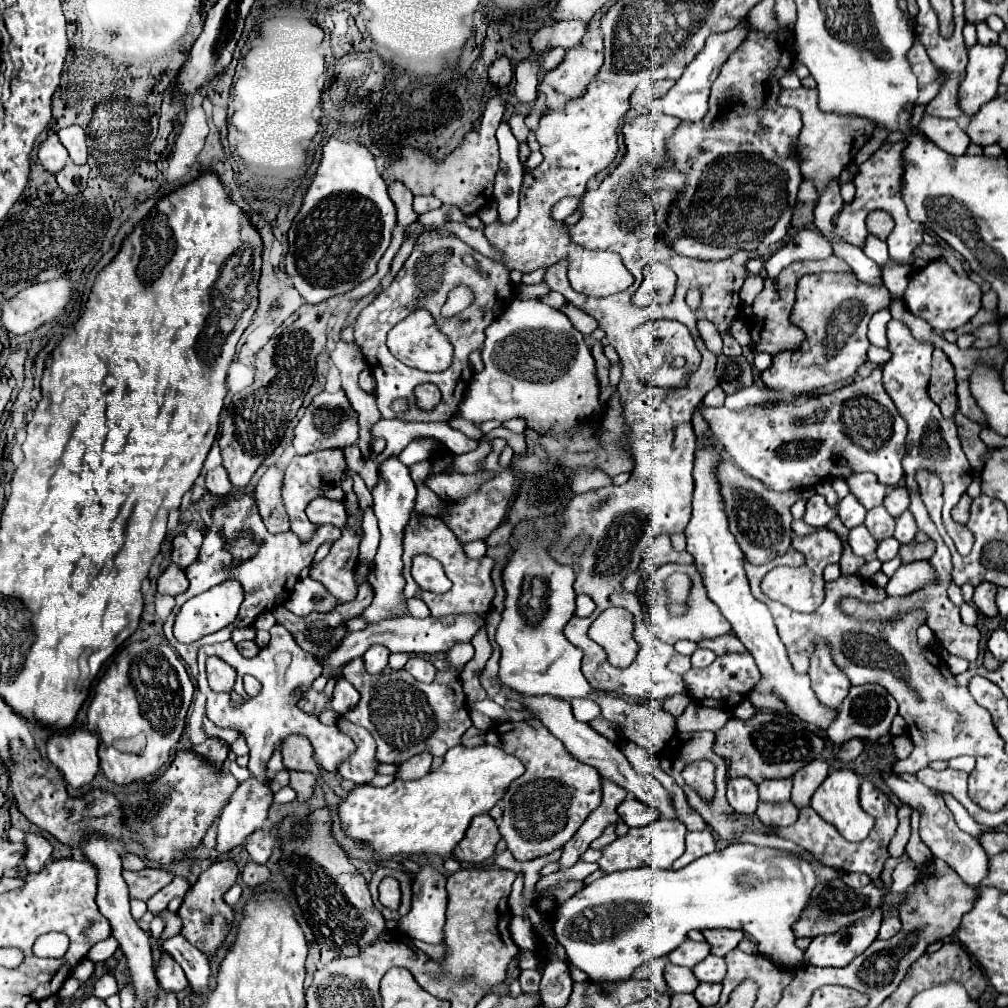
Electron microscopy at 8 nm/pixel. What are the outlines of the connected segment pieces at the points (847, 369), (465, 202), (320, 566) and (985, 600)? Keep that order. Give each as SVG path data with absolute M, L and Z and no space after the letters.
M819 272L797 282L797 298L791 322L805 330L807 340L797 352L779 354L773 366L761 374L763 382L775 390L789 390L795 396L811 392L831 382L847 380L867 360L867 324L877 310L891 308L891 292L885 286L867 286L851 272Z
M491 94L481 114L481 126L467 132L463 136L461 146L451 154L447 154L447 158L437 162L435 158L431 158L421 150L405 148L401 152L401 158L381 172L383 180L399 180L413 194L425 194L425 196L431 194L439 198L443 204L461 208L465 216L479 214L481 208L493 202L493 182L499 170L499 148L495 140L495 130L503 118L503 112L505 112L505 100L501 98L501 94Z
M347 514L347 524L341 528L341 538L333 544L331 552L309 570L309 576L321 582L327 592L339 600L353 600L357 594L353 572L357 566L361 538L361 520L355 514Z
M981 582L981 584L975 588L973 602L975 602L975 606L977 606L985 616L997 616L995 592L997 592L997 586L991 584L991 582Z

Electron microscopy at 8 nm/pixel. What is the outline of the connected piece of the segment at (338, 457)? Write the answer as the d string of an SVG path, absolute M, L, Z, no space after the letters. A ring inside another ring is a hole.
M321 450L321 452L311 452L311 454L305 454L305 456L295 456L289 466L285 468L285 484L283 484L283 504L287 508L287 514L289 514L289 520L291 520L291 530L307 540L311 536L311 532L317 528L315 524L309 522L309 518L305 516L305 506L321 496L323 492L321 490L333 490L333 484L339 486L341 478L347 476L349 470L343 462L343 452L341 450ZM331 478L333 482L329 482L329 488L325 486L325 480Z

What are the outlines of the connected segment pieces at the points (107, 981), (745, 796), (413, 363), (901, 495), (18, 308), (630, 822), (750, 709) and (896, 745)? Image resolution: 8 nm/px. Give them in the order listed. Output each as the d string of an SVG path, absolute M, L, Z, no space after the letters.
M105 974L103 978L99 978L97 982L95 982L95 986L93 986L95 990L95 994L101 998L101 1000L105 1000L107 996L113 996L113 994L117 994L119 992L119 988L117 988L117 982L115 982L115 978L111 976L111 974Z
M731 778L727 784L727 800L735 812L755 814L759 802L757 784L749 778Z
M415 310L411 316L403 318L403 322L399 322L389 332L387 348L405 366L425 372L443 372L445 368L449 368L453 356L453 346L447 342L447 336L439 330L439 326L435 326L435 320L431 318L429 310Z
M895 486L887 492L887 498L883 500L883 506L887 508L887 512L897 518L901 516L907 508L909 508L909 492L905 486Z
M65 278L35 284L21 290L3 304L3 326L11 334L27 334L57 318L71 298L71 284Z
M625 798L619 806L617 806L617 814L621 816L621 820L627 826L647 826L657 818L657 810L647 806L645 802L639 802L637 798Z
M745 698L743 702L739 702L739 704L735 706L735 710L733 710L733 714L735 714L737 718L741 718L741 720L749 720L749 718L753 718L755 712L759 712L759 710L757 710L747 698Z
M897 736L897 738L893 738L893 752L895 752L895 756L897 756L899 760L907 758L907 756L911 754L911 750L913 750L913 744L911 744L911 740L909 740L907 736Z

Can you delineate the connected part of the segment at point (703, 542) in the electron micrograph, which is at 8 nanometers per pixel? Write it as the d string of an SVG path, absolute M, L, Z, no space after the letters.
M707 432L703 436L709 440L709 446L701 446L695 452L695 466L693 466L693 476L695 476L695 492L693 492L693 514L691 520L685 528L687 536L687 552L695 558L695 566L703 578L707 596L719 606L721 614L727 618L731 624L731 632L743 642L743 646L753 654L759 672L761 672L761 682L757 684L759 692L775 692L779 694L785 704L791 708L793 714L797 714L801 720L811 722L819 728L827 728L833 718L835 710L823 708L811 686L807 674L797 676L787 660L787 652L783 642L777 636L777 628L773 624L771 612L767 610L765 604L753 598L749 592L749 582L743 570L745 554L739 550L733 534L729 532L729 522L723 510L723 498L719 494L719 478L717 478L717 466L719 466L719 454L723 452L723 444L717 442L713 432Z

